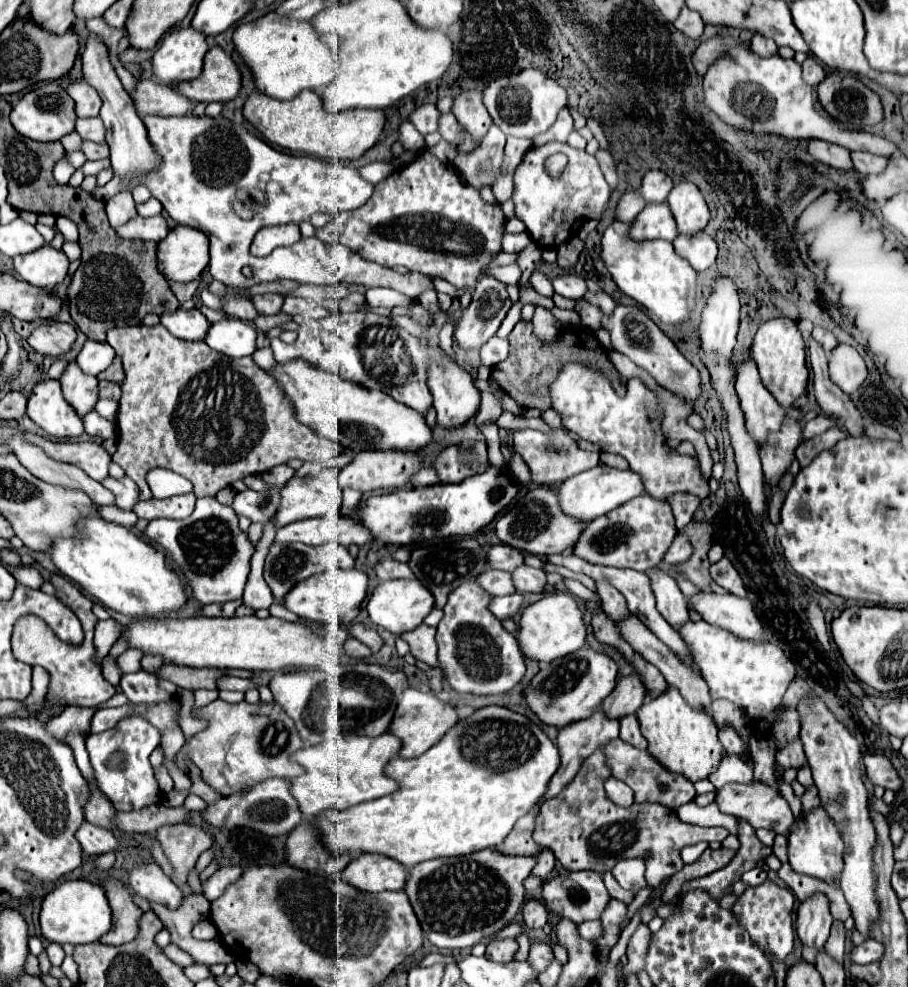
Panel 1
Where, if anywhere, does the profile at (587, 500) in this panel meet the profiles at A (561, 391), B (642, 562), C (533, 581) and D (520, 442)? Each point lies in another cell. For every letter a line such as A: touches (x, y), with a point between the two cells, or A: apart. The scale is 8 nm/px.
A: touches (640, 478)
B: touches (615, 507)
C: apart
D: touches (577, 473)

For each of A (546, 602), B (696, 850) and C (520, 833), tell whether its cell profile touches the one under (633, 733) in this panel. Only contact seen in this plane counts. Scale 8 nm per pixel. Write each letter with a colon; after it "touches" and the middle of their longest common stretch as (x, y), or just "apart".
A: apart
B: apart
C: apart

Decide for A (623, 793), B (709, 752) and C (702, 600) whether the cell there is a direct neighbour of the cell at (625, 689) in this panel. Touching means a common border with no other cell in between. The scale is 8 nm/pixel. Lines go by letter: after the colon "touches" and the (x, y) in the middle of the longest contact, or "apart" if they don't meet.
A: apart
B: touches (641, 704)
C: apart

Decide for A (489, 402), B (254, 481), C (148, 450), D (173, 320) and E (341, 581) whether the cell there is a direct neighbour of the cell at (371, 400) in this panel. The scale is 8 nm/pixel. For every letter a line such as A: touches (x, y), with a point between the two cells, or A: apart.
A: apart
B: apart
C: touches (293, 405)
D: apart
E: apart

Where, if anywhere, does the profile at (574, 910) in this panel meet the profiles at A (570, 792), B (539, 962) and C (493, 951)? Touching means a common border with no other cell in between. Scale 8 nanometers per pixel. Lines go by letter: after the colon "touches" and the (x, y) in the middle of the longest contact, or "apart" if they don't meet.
A: touches (585, 869)
B: apart
C: apart

